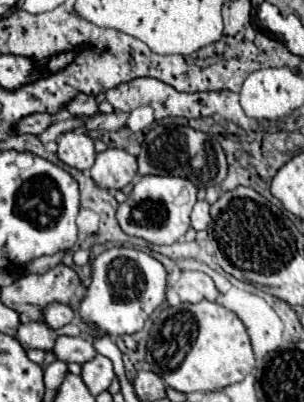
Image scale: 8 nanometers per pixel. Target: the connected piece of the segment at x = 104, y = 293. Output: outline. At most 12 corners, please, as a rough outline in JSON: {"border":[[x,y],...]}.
{"border":[[113,247],[93,261],[89,335],[141,331],[167,299],[165,265]]}

